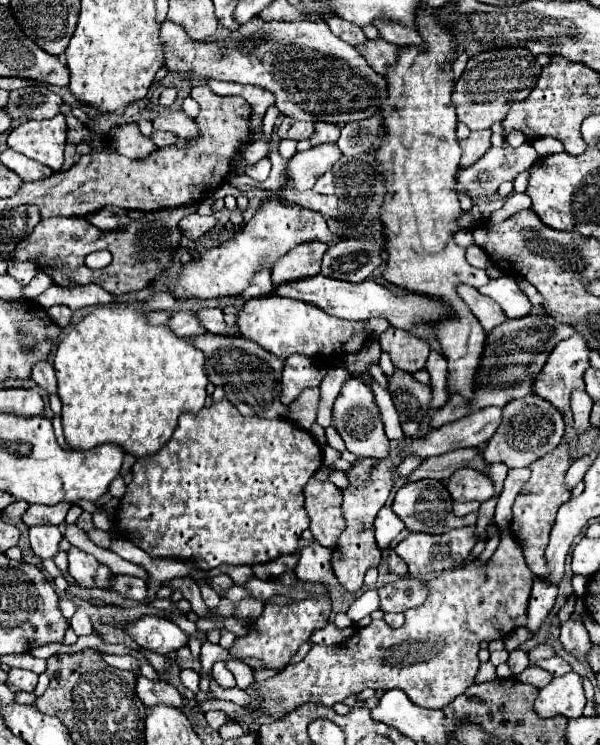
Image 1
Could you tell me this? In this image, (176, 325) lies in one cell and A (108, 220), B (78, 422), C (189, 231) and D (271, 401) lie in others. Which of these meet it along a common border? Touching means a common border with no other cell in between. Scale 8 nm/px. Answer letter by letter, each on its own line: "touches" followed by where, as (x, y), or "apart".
A: apart
B: touches (174, 334)
C: apart
D: touches (197, 334)

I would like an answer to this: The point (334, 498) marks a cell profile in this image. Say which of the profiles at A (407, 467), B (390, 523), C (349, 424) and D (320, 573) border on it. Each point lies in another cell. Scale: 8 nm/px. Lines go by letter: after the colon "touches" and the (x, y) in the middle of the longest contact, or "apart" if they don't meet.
A: apart
B: apart
C: apart
D: touches (321, 545)

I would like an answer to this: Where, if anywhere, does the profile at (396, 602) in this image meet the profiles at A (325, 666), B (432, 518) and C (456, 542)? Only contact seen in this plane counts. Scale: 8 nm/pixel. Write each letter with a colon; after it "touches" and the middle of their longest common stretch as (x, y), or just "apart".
A: touches (424, 600)
B: apart
C: touches (419, 578)

